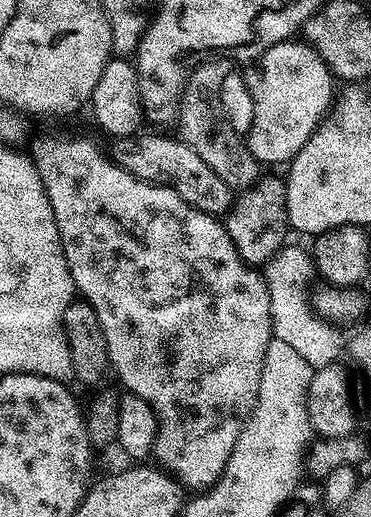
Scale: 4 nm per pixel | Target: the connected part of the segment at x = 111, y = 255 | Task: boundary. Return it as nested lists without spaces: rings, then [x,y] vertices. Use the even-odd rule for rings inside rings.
[[[73,139],[71,141],[45,141],[37,150],[32,150],[31,156],[39,171],[39,179],[43,179],[43,187],[47,191],[47,199],[55,215],[59,239],[63,243],[63,255],[71,271],[74,290],[92,307],[95,315],[99,315],[99,323],[107,339],[112,372],[114,374],[117,372],[118,379],[126,385],[124,388],[128,392],[139,395],[139,399],[143,399],[151,407],[151,411],[155,411],[157,434],[152,456],[157,457],[156,464],[186,490],[188,488],[197,489],[193,491],[212,489],[213,484],[223,475],[227,467],[227,459],[231,459],[231,451],[235,451],[235,443],[259,395],[263,355],[267,351],[267,343],[274,338],[268,284],[254,266],[248,265],[241,258],[235,243],[231,243],[231,235],[214,214],[204,213],[191,207],[191,203],[187,203],[168,185],[152,185],[150,181],[135,179],[135,175],[113,164],[102,150],[101,153],[91,142]]]

